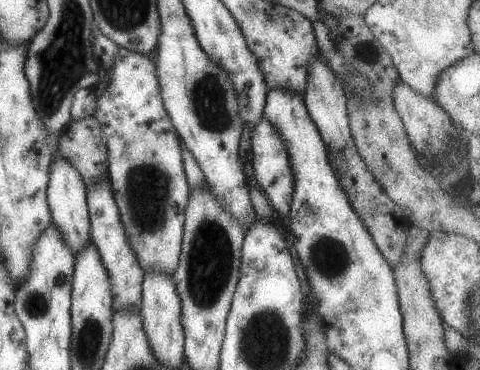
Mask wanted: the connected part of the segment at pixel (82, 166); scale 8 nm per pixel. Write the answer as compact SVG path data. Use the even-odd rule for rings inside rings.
M94 115L69 121L58 138L57 149L82 178L84 185L106 179L107 151Z

